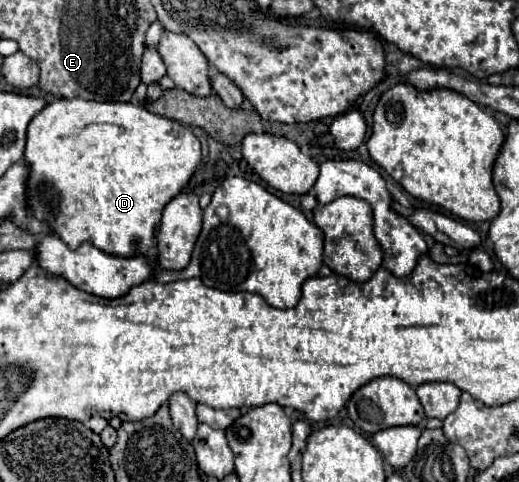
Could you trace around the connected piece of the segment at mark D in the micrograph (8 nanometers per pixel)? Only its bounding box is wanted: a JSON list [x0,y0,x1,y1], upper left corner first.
[25,98,201,256]

